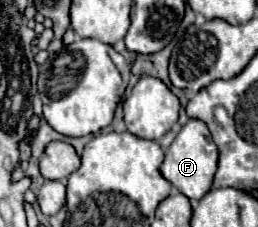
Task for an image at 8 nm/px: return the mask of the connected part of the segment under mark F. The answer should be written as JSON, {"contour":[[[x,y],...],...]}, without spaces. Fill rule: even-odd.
{"contour":[[[192,118],[182,126],[176,140],[170,144],[166,158],[160,166],[160,172],[184,196],[188,196],[190,200],[200,200],[212,188],[212,178],[216,174],[216,168],[218,168],[218,148],[210,136],[210,130],[202,120]]]}

